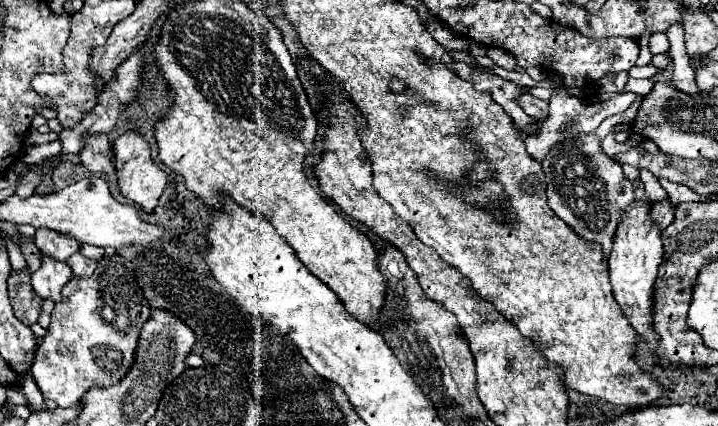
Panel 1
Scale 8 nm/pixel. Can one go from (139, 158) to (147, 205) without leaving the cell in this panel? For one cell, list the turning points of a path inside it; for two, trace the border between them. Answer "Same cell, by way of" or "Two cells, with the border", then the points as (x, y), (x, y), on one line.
Same cell, by way of (136, 182)

